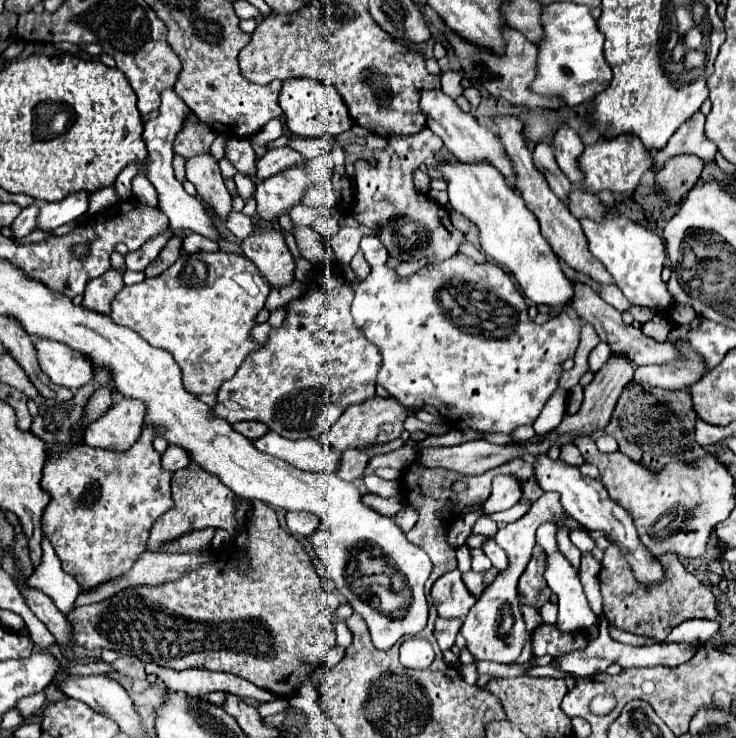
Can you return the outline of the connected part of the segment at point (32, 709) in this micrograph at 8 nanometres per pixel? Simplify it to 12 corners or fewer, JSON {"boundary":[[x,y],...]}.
{"boundary":[[45,691],[17,701],[19,711],[27,719],[45,703]]}

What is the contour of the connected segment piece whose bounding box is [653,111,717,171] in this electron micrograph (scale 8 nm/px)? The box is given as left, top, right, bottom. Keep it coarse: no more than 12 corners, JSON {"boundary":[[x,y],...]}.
{"boundary":[[697,111],[655,153],[655,167],[673,155],[695,153],[715,159],[705,137],[705,115]]}

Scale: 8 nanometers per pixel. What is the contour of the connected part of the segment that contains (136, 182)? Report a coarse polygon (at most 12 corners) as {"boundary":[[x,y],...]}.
{"boundary":[[141,167],[133,195],[157,209],[157,193]]}

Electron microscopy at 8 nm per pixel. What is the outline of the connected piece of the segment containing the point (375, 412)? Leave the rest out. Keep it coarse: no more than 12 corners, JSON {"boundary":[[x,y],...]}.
{"boundary":[[393,397],[351,405],[321,441],[345,451],[389,443],[409,409]]}

